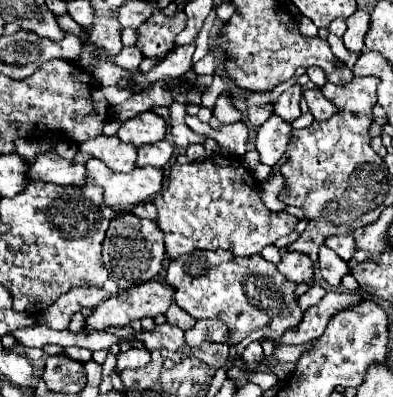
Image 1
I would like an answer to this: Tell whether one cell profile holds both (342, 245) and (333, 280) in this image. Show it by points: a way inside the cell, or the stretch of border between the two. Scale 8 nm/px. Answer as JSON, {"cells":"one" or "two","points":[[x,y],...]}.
{"cells":"two","points":[[324,245],[330,248],[330,250],[333,250],[340,258],[342,258],[342,260],[344,260],[344,262],[349,263]]}

